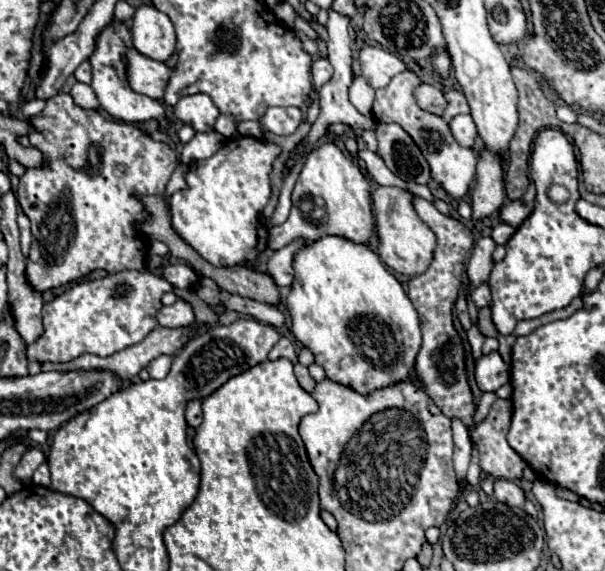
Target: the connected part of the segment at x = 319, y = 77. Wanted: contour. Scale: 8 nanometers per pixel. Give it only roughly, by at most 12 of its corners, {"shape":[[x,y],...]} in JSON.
{"shape":[[328,59],[312,63],[316,89],[332,79],[334,69]]}

